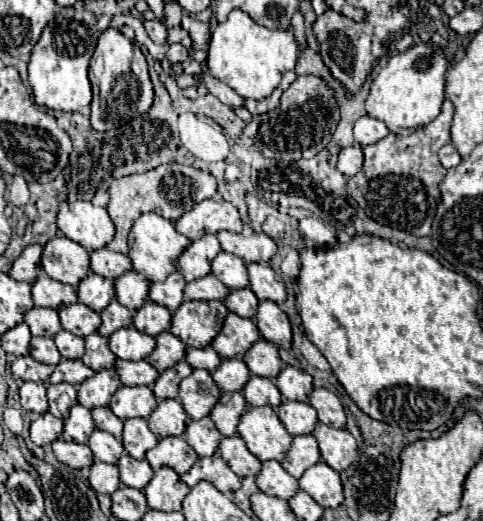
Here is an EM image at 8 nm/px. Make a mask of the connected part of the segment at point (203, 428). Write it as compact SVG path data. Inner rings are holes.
M208 416L202 420L190 420L186 424L184 434L186 434L186 442L194 448L198 456L212 456L222 438L222 434Z

